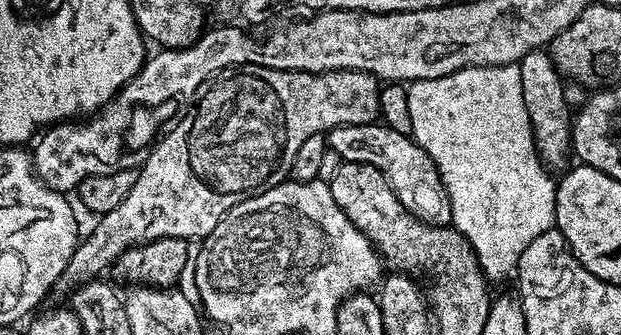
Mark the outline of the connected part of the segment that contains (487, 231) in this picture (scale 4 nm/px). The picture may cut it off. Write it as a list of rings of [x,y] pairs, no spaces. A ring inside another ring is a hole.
[[[517,63],[513,65],[473,65],[436,79],[409,82],[408,108],[412,114],[414,141],[436,163],[438,174],[446,188],[453,228],[460,230],[464,239],[468,239],[472,251],[476,251],[476,259],[480,263],[487,281],[491,283],[513,282],[518,276],[518,264],[520,263],[520,255],[524,255],[524,247],[528,247],[528,243],[532,243],[532,239],[544,235],[544,231],[555,228],[554,212],[556,211],[556,181],[551,170],[547,169],[538,157],[532,123],[528,119],[528,107],[524,107],[524,91],[520,87],[520,67]]]

